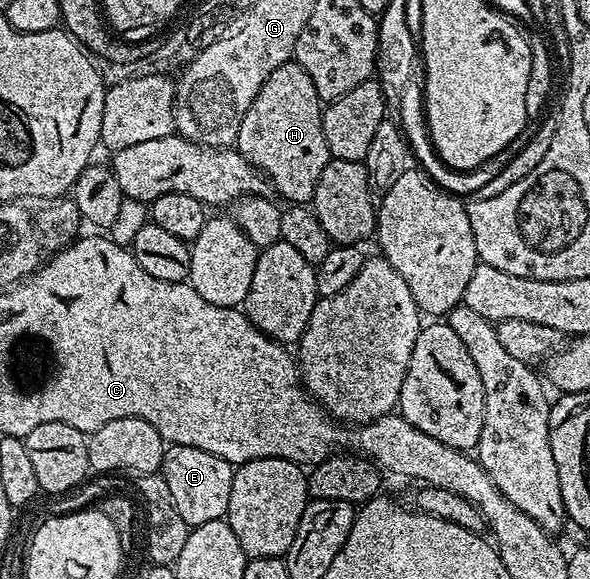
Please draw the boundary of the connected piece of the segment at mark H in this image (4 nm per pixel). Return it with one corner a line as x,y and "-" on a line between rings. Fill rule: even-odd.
286,62
272,72
265,84
261,84
261,92
257,92
253,104
249,104
249,112
245,112
245,120
241,120
241,132
235,146
239,154
267,179
273,190
287,198
283,200
291,204
307,204
314,199
317,180
321,180
321,172
325,172
332,156
325,144
323,111
317,88
313,88
309,72
305,72
305,68
301,68
298,62

